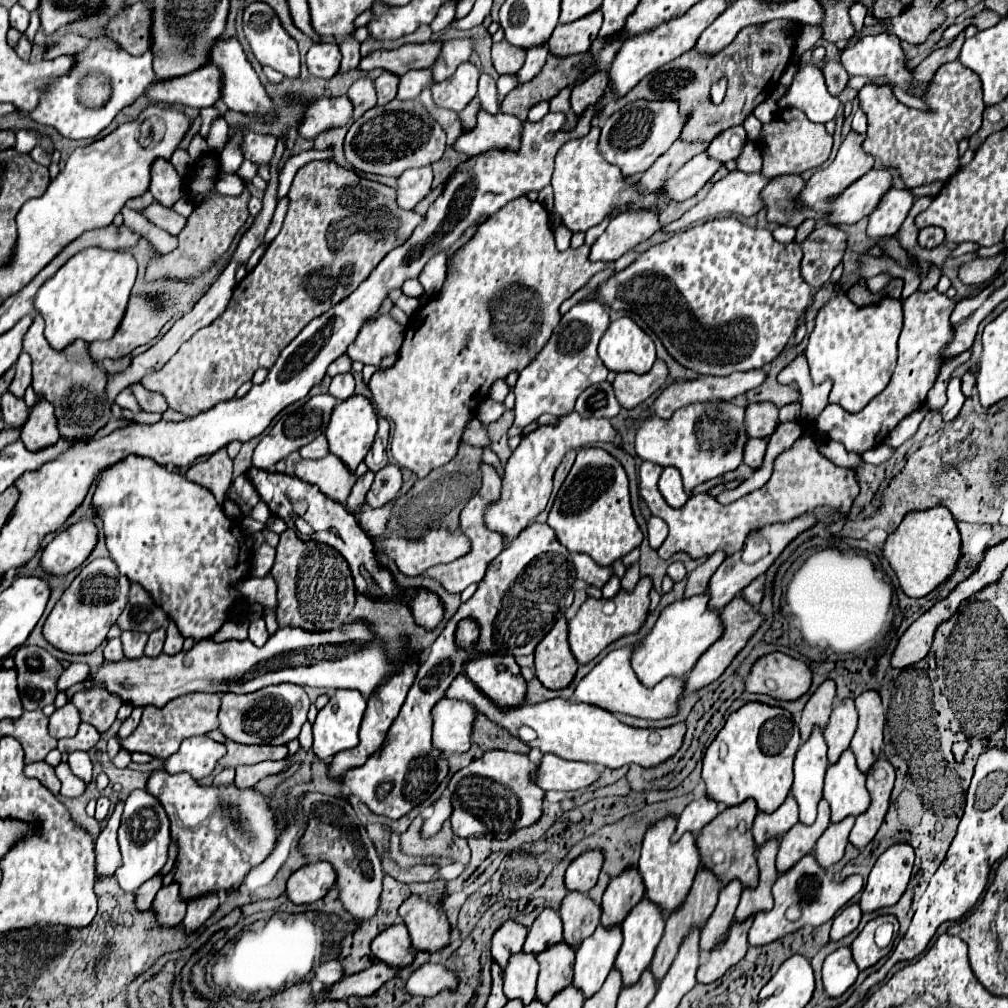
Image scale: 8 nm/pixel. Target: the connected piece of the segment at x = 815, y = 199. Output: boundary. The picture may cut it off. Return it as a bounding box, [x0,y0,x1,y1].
[801,132,875,208]

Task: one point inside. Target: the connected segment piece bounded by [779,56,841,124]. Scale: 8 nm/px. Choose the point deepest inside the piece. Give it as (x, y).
(807, 92)

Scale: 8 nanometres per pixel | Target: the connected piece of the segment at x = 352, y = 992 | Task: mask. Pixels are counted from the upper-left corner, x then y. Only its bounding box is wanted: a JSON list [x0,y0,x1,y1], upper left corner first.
[319,962,405,1002]

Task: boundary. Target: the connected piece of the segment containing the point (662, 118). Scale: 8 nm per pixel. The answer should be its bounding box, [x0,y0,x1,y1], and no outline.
[599,100,687,176]

